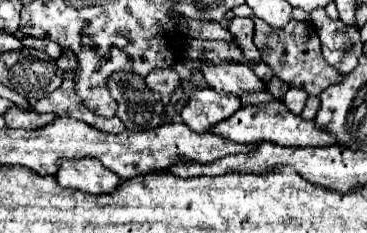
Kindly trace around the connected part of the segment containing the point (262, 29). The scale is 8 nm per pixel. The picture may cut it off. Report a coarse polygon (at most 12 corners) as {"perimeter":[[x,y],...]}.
{"perimeter":[[254,22],[274,76],[318,96],[344,74],[324,62],[310,22]]}

